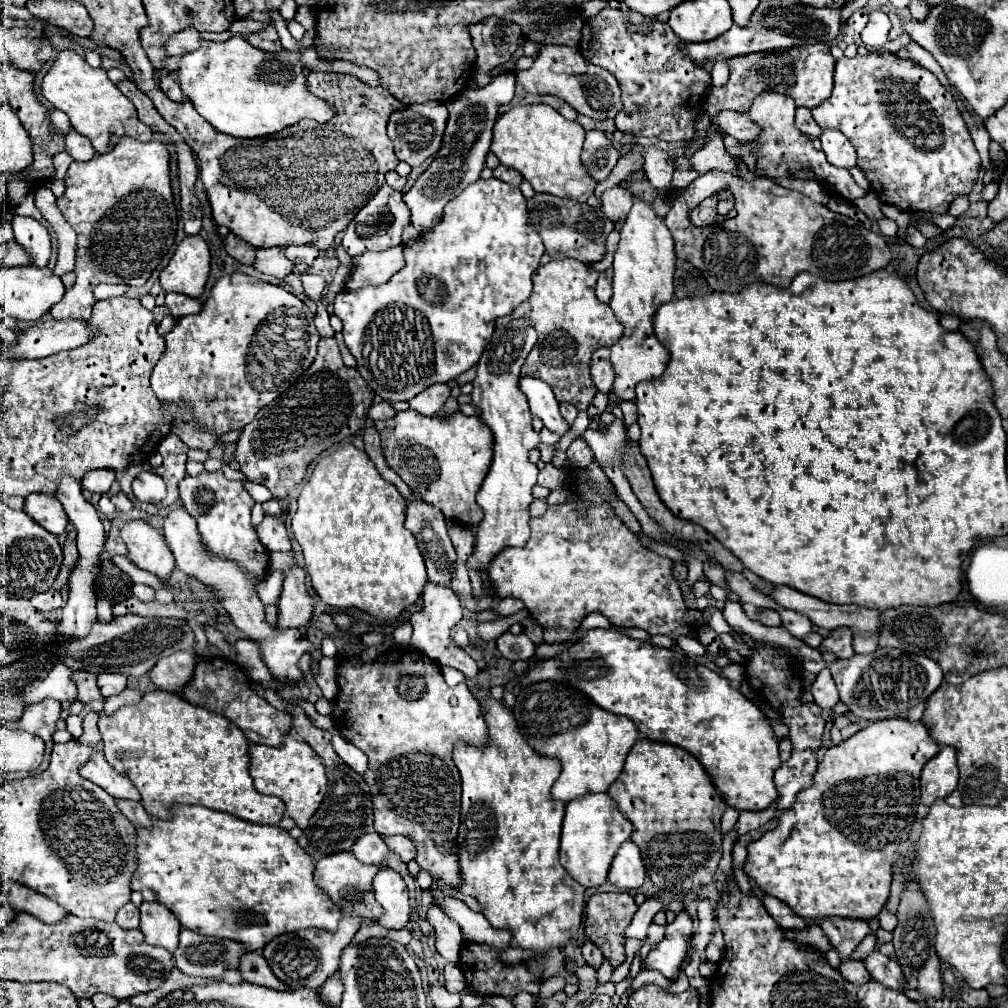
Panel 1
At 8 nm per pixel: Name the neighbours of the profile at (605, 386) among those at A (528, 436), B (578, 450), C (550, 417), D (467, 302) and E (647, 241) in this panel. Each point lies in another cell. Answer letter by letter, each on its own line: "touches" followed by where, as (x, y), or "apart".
A: apart
B: apart
C: apart
D: apart
E: touches (612, 370)

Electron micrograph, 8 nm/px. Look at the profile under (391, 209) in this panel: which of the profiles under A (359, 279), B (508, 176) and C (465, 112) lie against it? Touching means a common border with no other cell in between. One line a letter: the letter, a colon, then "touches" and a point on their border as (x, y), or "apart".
A: touches (377, 251)
B: apart
C: touches (407, 209)

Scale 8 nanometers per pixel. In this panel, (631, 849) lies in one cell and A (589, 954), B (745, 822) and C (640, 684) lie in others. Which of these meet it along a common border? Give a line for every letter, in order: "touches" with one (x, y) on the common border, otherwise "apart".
A: apart
B: apart
C: apart

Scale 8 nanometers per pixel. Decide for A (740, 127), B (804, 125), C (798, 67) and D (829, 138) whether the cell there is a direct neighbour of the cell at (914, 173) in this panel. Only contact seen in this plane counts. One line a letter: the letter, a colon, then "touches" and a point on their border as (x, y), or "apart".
A: apart
B: touches (815, 120)
C: touches (831, 90)
D: touches (847, 139)

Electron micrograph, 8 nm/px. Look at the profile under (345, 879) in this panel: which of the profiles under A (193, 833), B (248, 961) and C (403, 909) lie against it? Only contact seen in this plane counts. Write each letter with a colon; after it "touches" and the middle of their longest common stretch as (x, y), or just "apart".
A: touches (323, 889)
B: apart
C: touches (374, 877)

